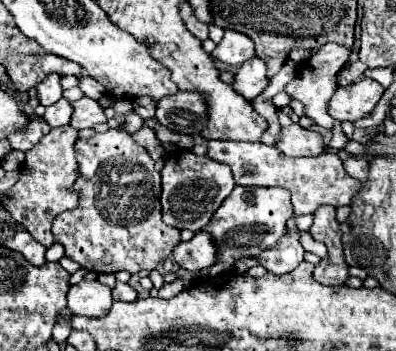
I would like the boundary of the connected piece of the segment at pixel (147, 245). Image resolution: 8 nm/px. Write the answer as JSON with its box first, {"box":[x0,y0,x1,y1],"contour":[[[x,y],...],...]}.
{"box":[53,130,181,274],"contour":[[[107,130],[105,134],[95,134],[91,138],[79,138],[75,142],[75,154],[79,162],[79,178],[75,182],[75,192],[79,194],[79,208],[63,212],[53,222],[53,236],[65,248],[65,256],[75,260],[81,268],[91,272],[119,272],[127,270],[131,274],[139,270],[155,270],[173,248],[181,242],[179,230],[167,226],[161,220],[161,174],[153,168],[149,152],[139,146],[131,134],[123,130]]]}

